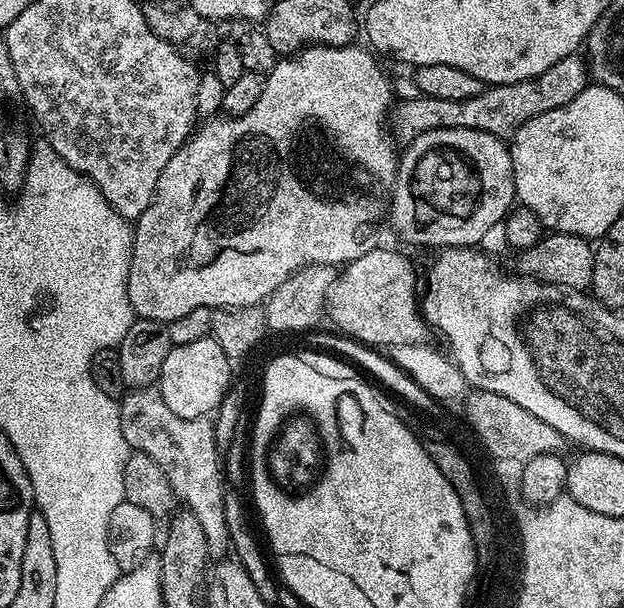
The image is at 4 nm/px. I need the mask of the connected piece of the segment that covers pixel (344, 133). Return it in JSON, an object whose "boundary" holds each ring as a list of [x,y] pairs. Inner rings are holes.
{"boundary":[[[313,45],[297,51],[291,57],[281,58],[274,69],[267,72],[262,97],[258,97],[258,105],[254,105],[250,113],[209,118],[203,122],[206,124],[197,126],[194,134],[180,146],[178,153],[170,157],[166,169],[162,169],[162,177],[158,177],[152,204],[134,223],[132,256],[128,266],[128,296],[133,312],[139,318],[170,324],[193,309],[255,307],[267,301],[287,278],[303,267],[316,266],[319,263],[332,267],[347,265],[377,246],[376,234],[386,227],[398,166],[398,147],[394,142],[393,132],[389,130],[394,98],[392,99],[392,83],[388,80],[383,65],[379,63],[381,60],[371,50],[363,51],[356,46]]]}

